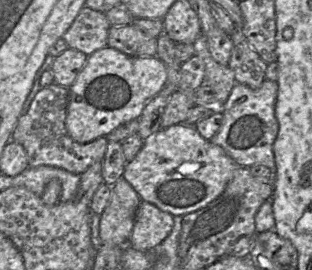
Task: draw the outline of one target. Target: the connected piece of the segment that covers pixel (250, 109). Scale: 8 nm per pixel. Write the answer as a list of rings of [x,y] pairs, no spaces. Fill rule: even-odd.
[[[265,79],[262,85],[257,89],[252,89],[247,85],[236,83],[229,95],[229,98],[224,104],[224,106],[219,108],[219,111],[221,111],[224,116],[223,124],[222,124],[222,127],[219,133],[211,140],[213,143],[221,146],[225,150],[225,152],[234,159],[234,161],[237,163],[238,166],[244,166],[246,168],[250,168],[257,164],[262,164],[262,165],[267,166],[274,173],[274,180],[275,180],[275,175],[276,175],[276,163],[275,163],[275,157],[274,157],[274,152],[273,152],[273,144],[277,137],[278,129],[279,129],[278,120],[275,115],[275,104],[277,100],[277,93],[278,93],[278,84],[276,81]]]

